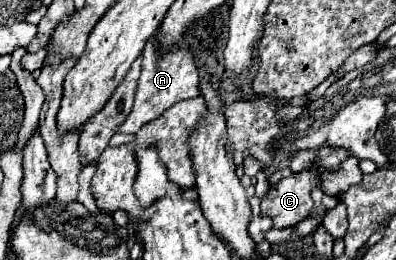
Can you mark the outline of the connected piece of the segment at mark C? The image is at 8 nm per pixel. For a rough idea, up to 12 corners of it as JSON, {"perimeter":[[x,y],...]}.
{"perimeter":[[318,169],[278,181],[262,199],[262,215],[278,229],[304,221]]}

